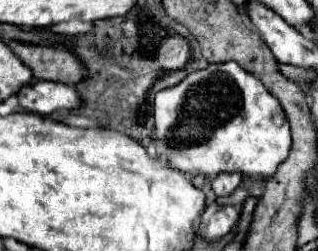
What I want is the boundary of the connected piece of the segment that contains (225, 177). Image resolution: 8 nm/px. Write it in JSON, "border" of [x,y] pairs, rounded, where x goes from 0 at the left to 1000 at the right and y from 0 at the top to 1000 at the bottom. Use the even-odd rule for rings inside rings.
{"border":[[[698,681],[686,689],[679,721],[667,729],[667,761],[686,777],[686,785],[704,785],[704,777],[723,777],[761,721],[761,689],[748,681]]]}

